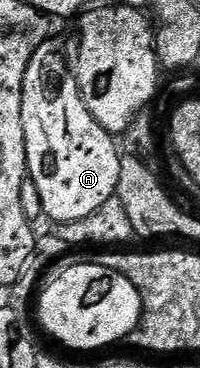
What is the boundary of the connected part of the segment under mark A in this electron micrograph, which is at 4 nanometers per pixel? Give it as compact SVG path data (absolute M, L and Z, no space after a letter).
M40 41L38 48L29 60L29 68L23 81L23 99L21 100L21 124L25 128L25 152L27 153L27 173L37 186L37 192L43 201L43 213L52 218L52 223L81 220L105 200L116 197L115 189L121 172L121 150L115 147L116 139L85 108L85 100L79 91L72 67L59 55L59 46L55 42Z

